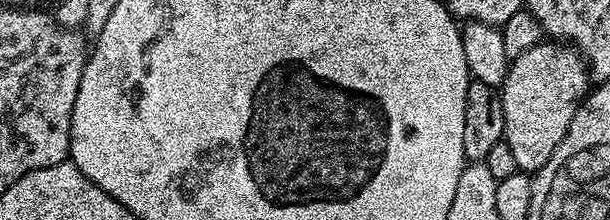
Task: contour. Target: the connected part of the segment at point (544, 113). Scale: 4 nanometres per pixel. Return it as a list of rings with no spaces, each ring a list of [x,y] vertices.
[[[540,42],[525,54],[521,54],[507,65],[507,77],[501,86],[503,109],[505,110],[505,130],[503,139],[509,150],[513,150],[513,159],[517,161],[519,171],[534,174],[553,158],[553,150],[561,146],[561,138],[569,130],[569,122],[573,122],[573,114],[583,102],[589,91],[589,73],[587,61],[579,55],[574,47],[563,42]]]

